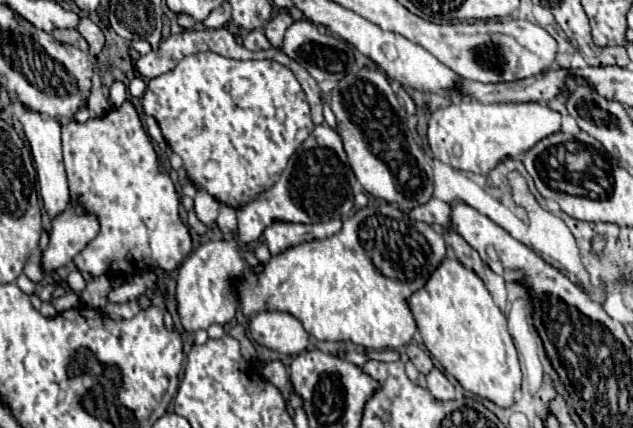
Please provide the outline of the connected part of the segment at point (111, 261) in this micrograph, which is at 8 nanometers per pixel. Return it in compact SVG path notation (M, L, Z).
M125 102L121 108L107 112L99 120L89 120L85 124L69 122L67 126L63 126L63 160L71 196L79 196L83 208L91 214L97 214L101 224L101 232L97 234L97 238L73 260L81 272L89 272L91 276L109 272L135 274L147 268L163 268L169 272L187 258L193 242L187 226L179 218L179 194L171 178L159 172L153 144L145 134L139 122L139 114L135 112L131 102Z

